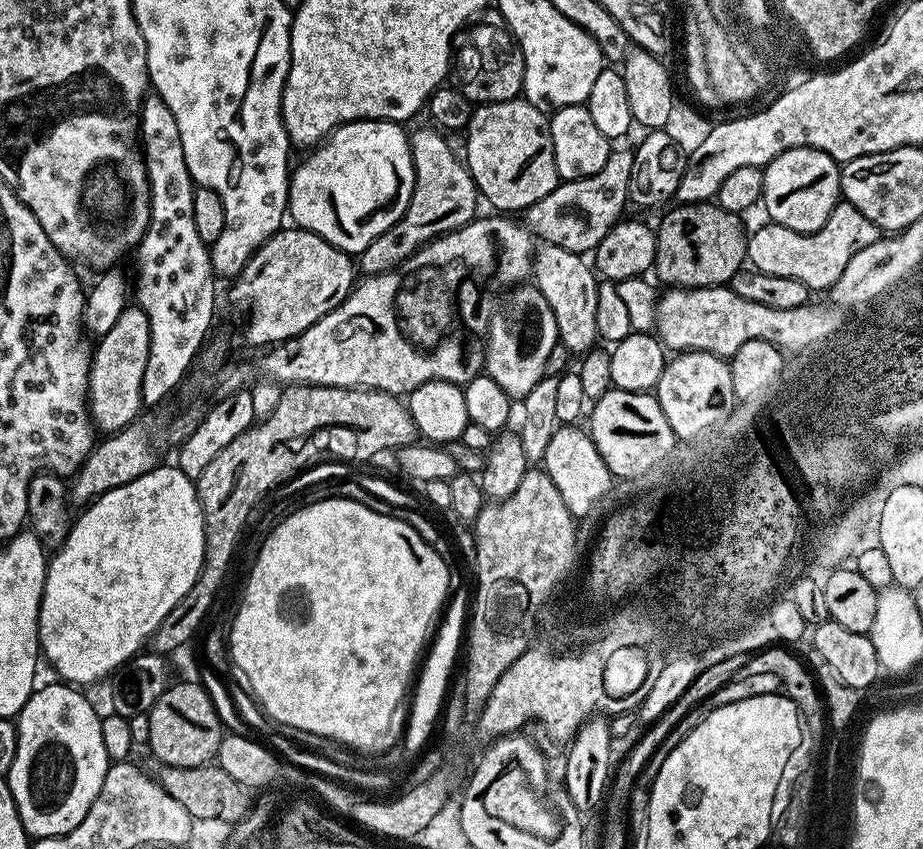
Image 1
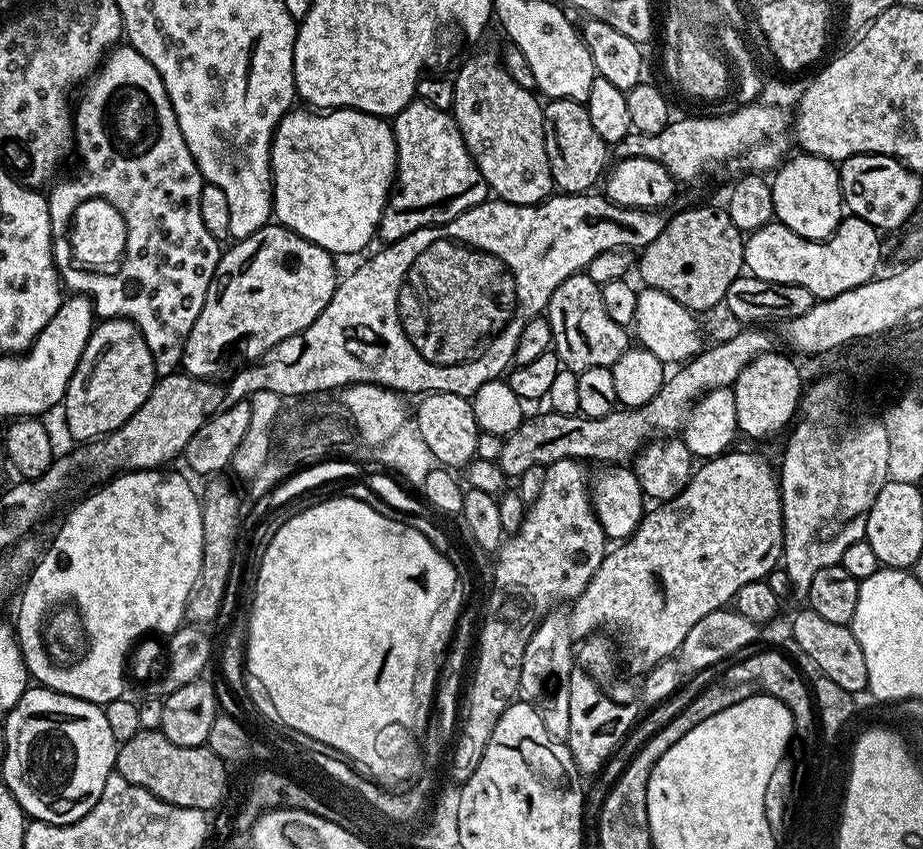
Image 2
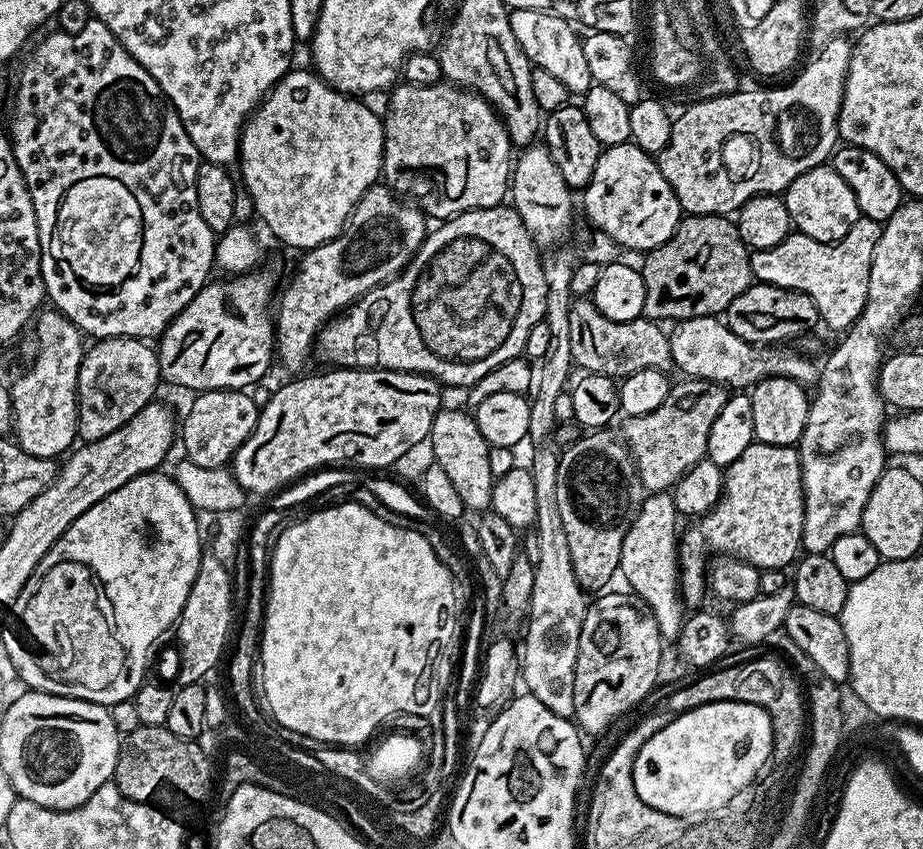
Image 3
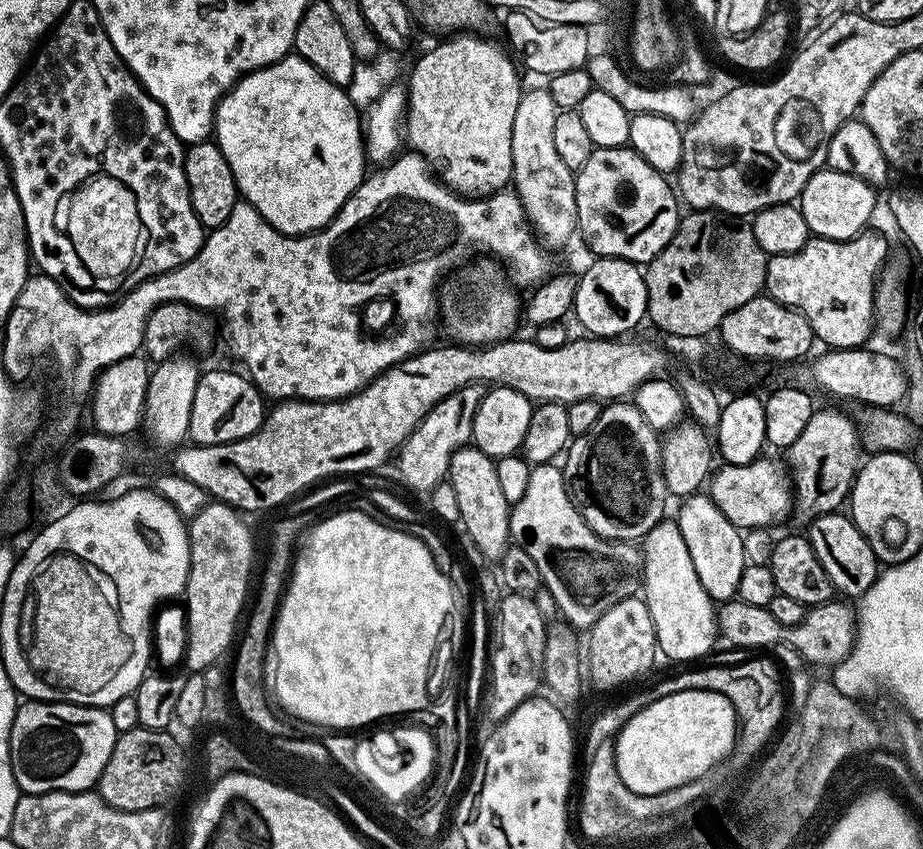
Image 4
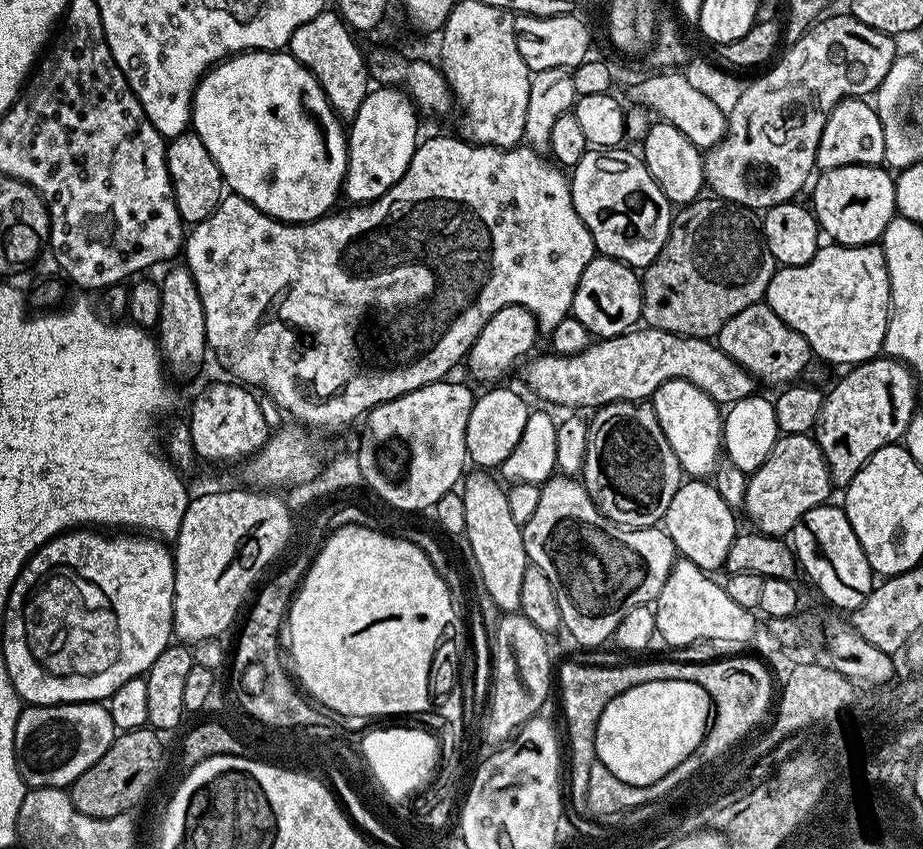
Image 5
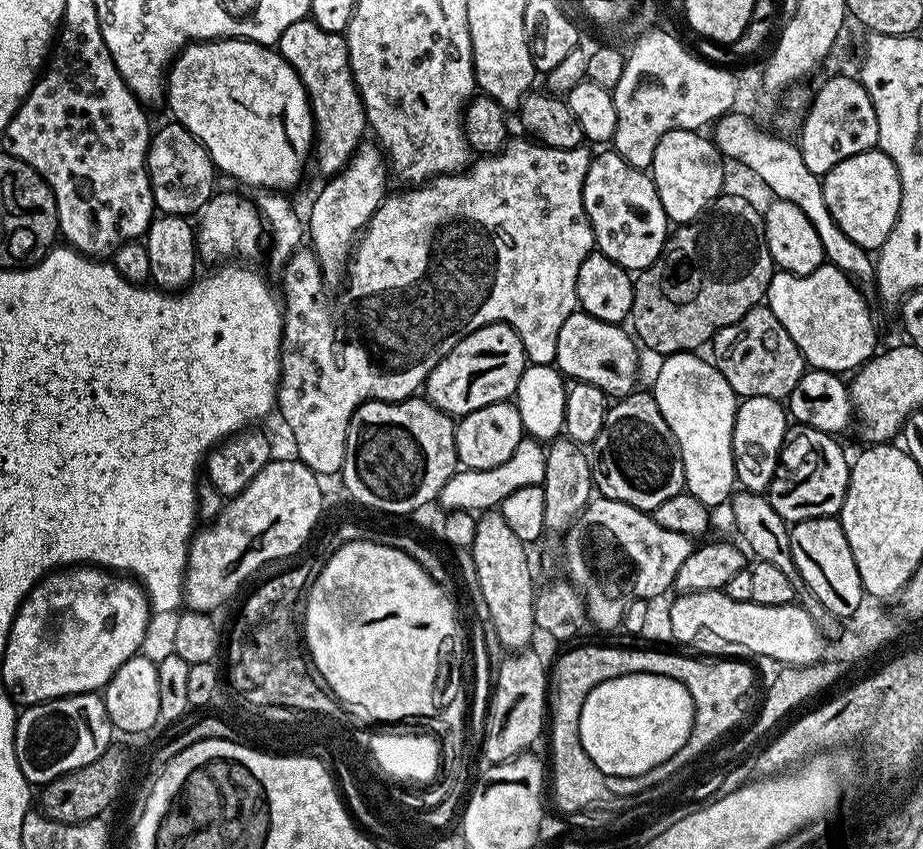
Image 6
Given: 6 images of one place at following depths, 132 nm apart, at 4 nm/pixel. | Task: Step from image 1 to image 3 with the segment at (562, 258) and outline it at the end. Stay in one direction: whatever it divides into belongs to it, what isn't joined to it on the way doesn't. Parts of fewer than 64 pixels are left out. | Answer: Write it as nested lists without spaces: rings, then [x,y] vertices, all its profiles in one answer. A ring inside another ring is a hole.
[[[575,297],[569,310],[570,348],[573,363],[587,373],[601,373],[621,380],[638,370],[657,368],[673,369],[669,335],[657,321],[641,316],[628,323],[606,318],[595,303],[587,297]]]

